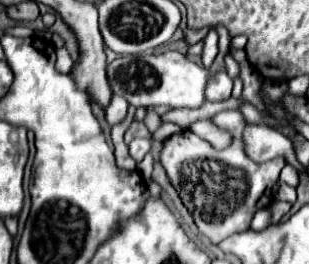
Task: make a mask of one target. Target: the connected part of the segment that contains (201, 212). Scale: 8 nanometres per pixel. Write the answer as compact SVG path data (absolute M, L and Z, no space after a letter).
M225 110L213 116L213 122L219 128L225 128L233 134L233 144L227 150L213 150L205 140L193 132L173 134L163 142L161 164L167 170L169 180L179 190L183 204L193 214L199 230L209 236L213 244L219 244L235 232L249 228L253 214L259 208L265 208L273 200L273 184L279 178L285 158L277 156L267 162L255 162L247 156L243 144L243 130L247 126L245 116L239 110Z

